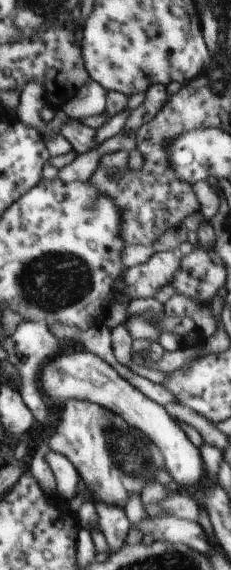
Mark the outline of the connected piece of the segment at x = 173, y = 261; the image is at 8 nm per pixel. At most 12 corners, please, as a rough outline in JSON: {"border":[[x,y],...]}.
{"border":[[180,249],[155,252],[123,278],[131,300],[155,298],[180,268]]}

